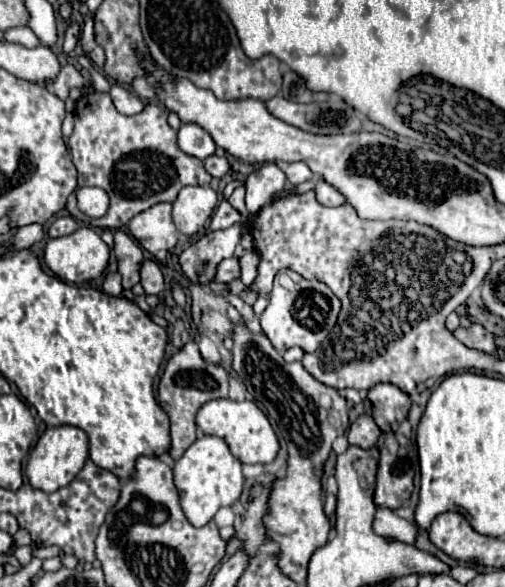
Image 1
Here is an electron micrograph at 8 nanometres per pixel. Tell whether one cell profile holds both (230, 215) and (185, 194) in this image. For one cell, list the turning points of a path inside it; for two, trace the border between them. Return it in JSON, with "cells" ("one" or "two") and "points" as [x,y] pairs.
{"cells":"two","points":[[204,233],[206,226],[208,226],[208,222],[210,222],[212,214],[216,212],[216,208],[218,207],[218,202],[220,199]]}

